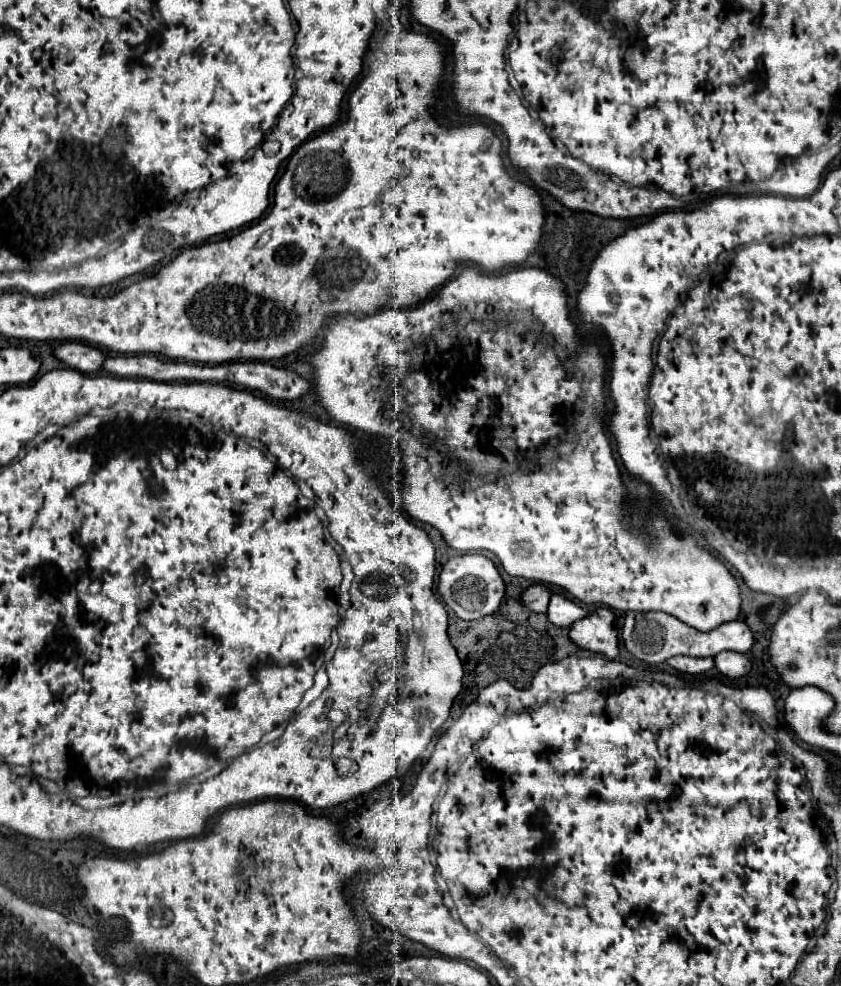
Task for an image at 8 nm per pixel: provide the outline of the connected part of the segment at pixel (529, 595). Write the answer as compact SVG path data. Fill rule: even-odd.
M532 584L524 594L522 594L522 600L524 604L534 610L534 612L546 612L548 608L548 600L550 600L550 588L548 586L542 586L542 584Z

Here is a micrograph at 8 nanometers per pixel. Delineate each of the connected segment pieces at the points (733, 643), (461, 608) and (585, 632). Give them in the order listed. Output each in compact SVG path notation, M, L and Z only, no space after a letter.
M632 610L626 612L622 640L632 656L636 656L638 660L644 660L648 664L662 664L676 654L716 656L724 650L748 652L754 644L752 630L748 628L748 624L744 620L732 620L732 622L726 622L726 624L714 628L712 632L700 632L666 612L632 612Z
M462 554L450 558L440 572L440 582L438 582L438 592L442 594L444 602L456 612L458 618L462 620L474 620L492 614L504 596L504 580L496 568L496 564L482 556L482 554Z
M600 606L586 618L574 622L574 626L570 628L570 638L580 648L604 654L610 660L618 656L618 632L614 626L614 612L606 606Z

